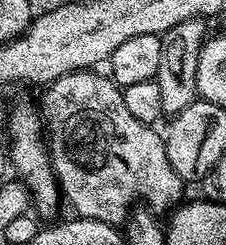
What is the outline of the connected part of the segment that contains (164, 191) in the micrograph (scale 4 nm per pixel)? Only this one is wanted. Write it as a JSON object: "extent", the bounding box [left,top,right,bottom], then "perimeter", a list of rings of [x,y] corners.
{"extent":[40,69,184,225],"perimeter":[[[79,69],[61,75],[45,88],[40,106],[40,118],[48,136],[50,163],[65,202],[74,206],[73,214],[80,219],[91,219],[111,225],[125,224],[128,212],[142,198],[147,208],[155,213],[169,212],[183,202],[184,181],[168,161],[166,141],[148,123],[136,121],[124,105],[123,88],[105,74],[97,75],[94,69]]]}

